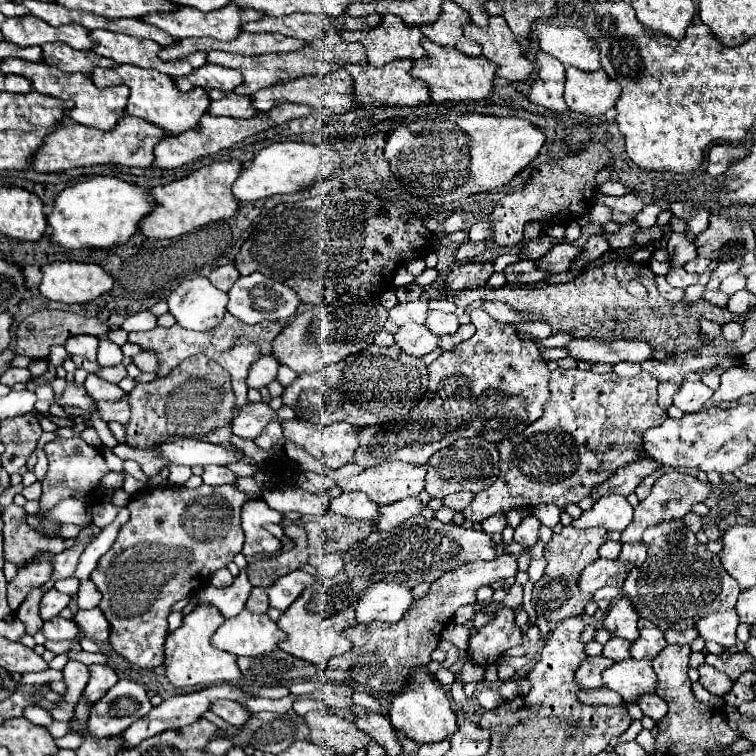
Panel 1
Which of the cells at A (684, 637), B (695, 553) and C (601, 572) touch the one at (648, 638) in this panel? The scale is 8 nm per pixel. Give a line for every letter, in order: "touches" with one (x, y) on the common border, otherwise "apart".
A: touches (664, 637)
B: touches (652, 623)
C: apart

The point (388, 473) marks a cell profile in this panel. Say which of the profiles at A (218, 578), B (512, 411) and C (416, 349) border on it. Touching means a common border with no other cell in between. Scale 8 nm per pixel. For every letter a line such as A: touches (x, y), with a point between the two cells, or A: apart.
A: apart
B: touches (399, 460)
C: apart

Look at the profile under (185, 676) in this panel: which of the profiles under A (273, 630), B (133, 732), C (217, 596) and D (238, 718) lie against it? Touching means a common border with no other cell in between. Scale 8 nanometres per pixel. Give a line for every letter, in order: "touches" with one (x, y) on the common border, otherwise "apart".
A: touches (218, 647)
B: touches (219, 683)
C: touches (214, 607)
D: apart

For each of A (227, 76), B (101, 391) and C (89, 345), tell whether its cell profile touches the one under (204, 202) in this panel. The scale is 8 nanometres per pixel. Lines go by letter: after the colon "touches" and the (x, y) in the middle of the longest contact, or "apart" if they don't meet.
A: apart
B: apart
C: apart

